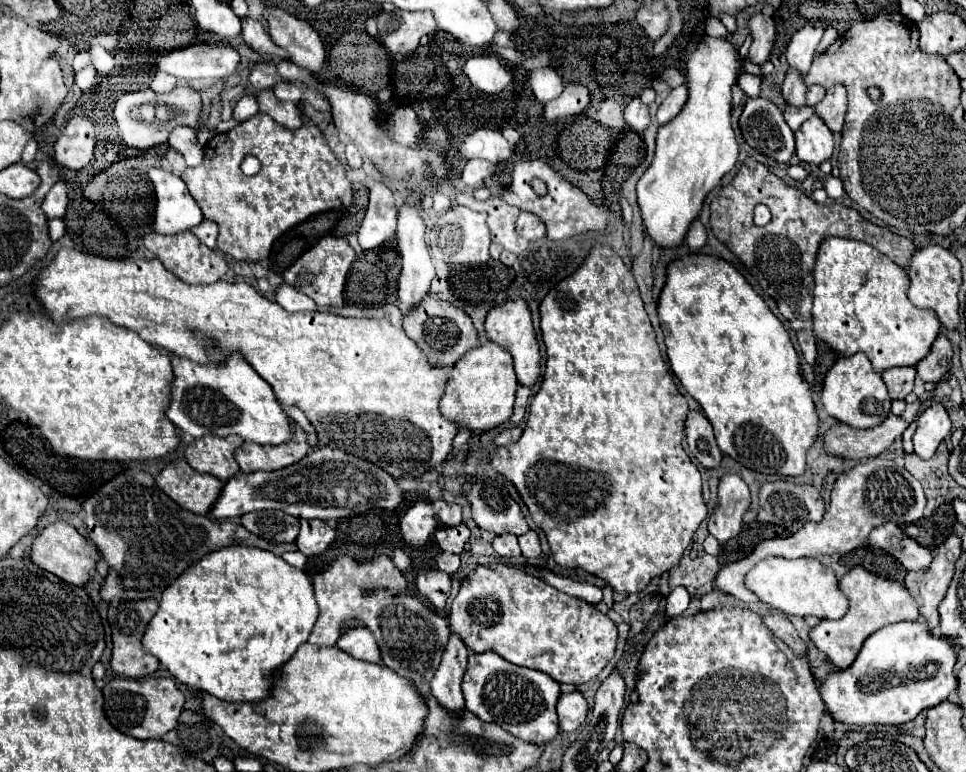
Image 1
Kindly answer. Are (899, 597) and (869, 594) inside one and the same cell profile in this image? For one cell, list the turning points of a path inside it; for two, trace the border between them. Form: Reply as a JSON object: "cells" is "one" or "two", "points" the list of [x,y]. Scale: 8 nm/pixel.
{"cells":"one","points":[[881,601]]}

